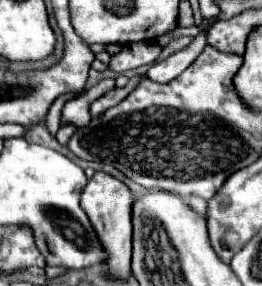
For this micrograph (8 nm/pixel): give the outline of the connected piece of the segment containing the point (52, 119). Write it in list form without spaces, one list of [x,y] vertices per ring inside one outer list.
[[[76,94],[60,96],[60,98],[52,104],[52,108],[50,108],[48,116],[46,116],[46,128],[48,128],[48,132],[50,132],[52,136],[54,136],[54,134],[58,132],[58,128],[60,128],[60,114],[62,114],[62,106],[64,106],[64,102],[68,102],[72,96],[76,96]]]

